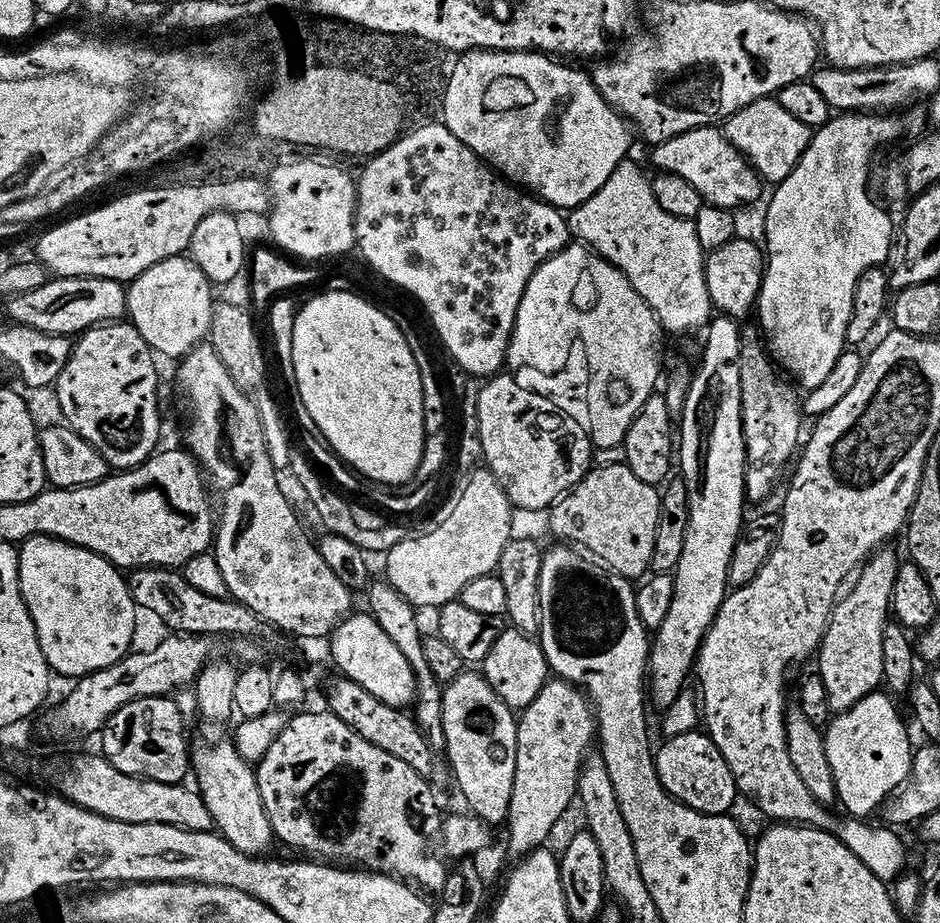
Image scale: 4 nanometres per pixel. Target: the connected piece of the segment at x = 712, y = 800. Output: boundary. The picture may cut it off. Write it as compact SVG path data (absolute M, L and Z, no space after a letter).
M693 730L677 736L667 737L664 745L657 747L654 752L656 773L662 786L676 800L681 800L707 816L722 816L729 811L731 803L737 794L734 774L730 766L726 766L726 758L714 746L707 731Z

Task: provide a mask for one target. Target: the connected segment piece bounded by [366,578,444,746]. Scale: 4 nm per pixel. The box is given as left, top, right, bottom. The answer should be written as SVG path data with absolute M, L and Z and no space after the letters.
M373 579L366 589L366 597L368 596L367 611L376 619L378 626L382 626L382 630L386 630L390 642L394 642L394 646L398 646L398 650L402 650L402 654L406 654L406 662L410 662L412 673L416 676L416 695L414 697L416 712L414 711L414 719L432 745L443 745L444 736L442 722L440 721L442 688L434 678L430 666L426 666L426 654L422 654L424 636L422 631L420 632L419 622L416 621L417 609L413 608L409 600L402 598L402 594L398 594L398 590L394 590L394 586L390 586L387 579L379 579Z

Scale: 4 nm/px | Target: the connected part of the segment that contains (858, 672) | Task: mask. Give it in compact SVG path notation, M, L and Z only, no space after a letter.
M888 546L877 548L860 565L854 579L851 581L851 584L853 583L852 589L850 589L850 584L847 591L839 597L838 602L833 604L832 613L828 616L828 625L824 631L824 637L820 639L818 649L818 657L820 656L818 675L822 678L822 686L826 686L829 713L835 714L850 710L850 706L854 706L854 702L858 702L866 694L877 691L884 679L884 671L882 670L882 630L890 623L892 591L894 590L894 578L898 567L898 559L896 560L895 554L890 549L891 547Z

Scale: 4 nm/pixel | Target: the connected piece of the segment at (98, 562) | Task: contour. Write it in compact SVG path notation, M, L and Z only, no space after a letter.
M33 536L23 541L18 551L20 593L32 615L42 654L55 675L57 672L60 676L73 678L88 676L91 672L116 664L128 655L133 647L132 635L136 632L138 607L131 598L128 581L121 569L97 552L67 544L65 540L55 540L52 536Z

